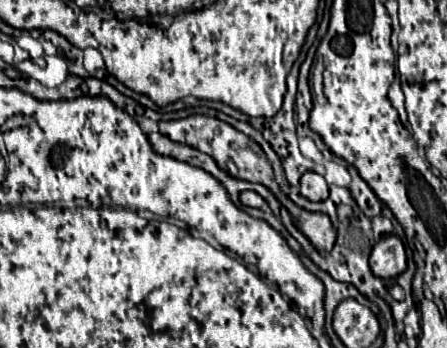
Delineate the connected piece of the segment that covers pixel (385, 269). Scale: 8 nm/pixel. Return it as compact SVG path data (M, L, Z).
M385 235L373 247L369 257L371 271L381 279L395 279L407 269L407 255L403 241L397 235Z

